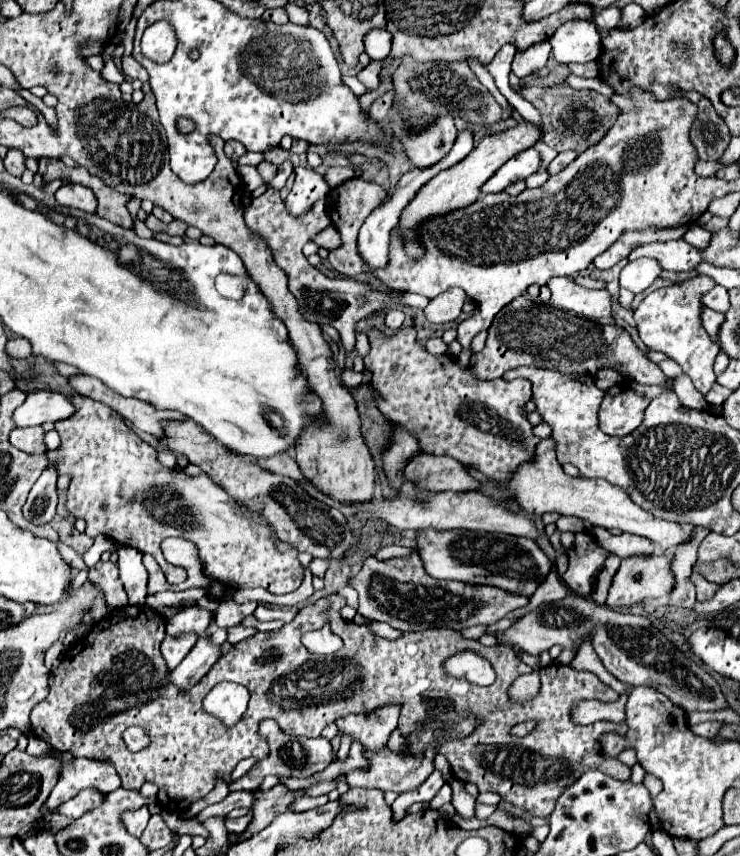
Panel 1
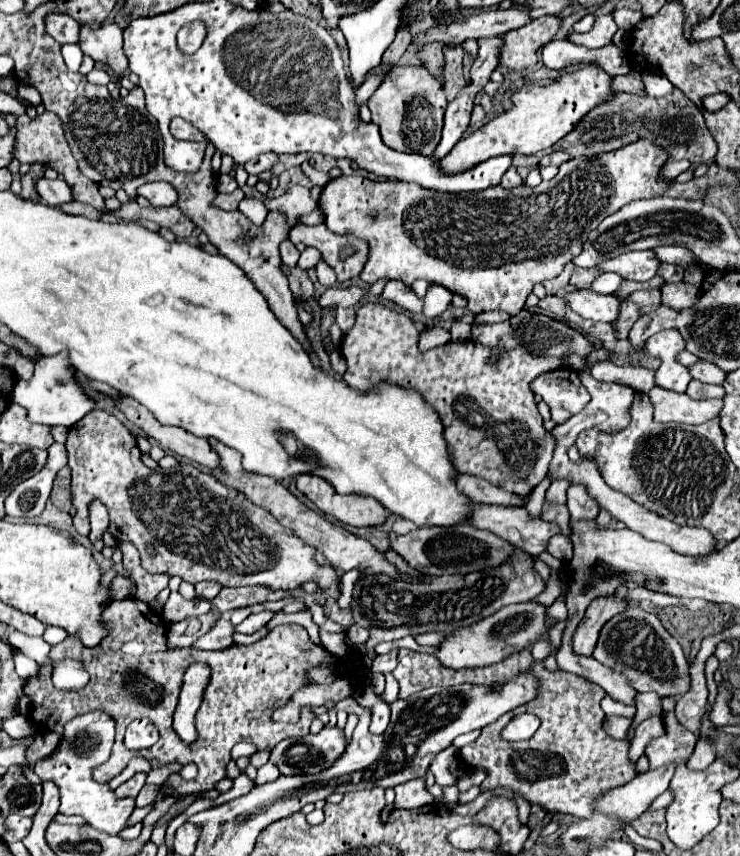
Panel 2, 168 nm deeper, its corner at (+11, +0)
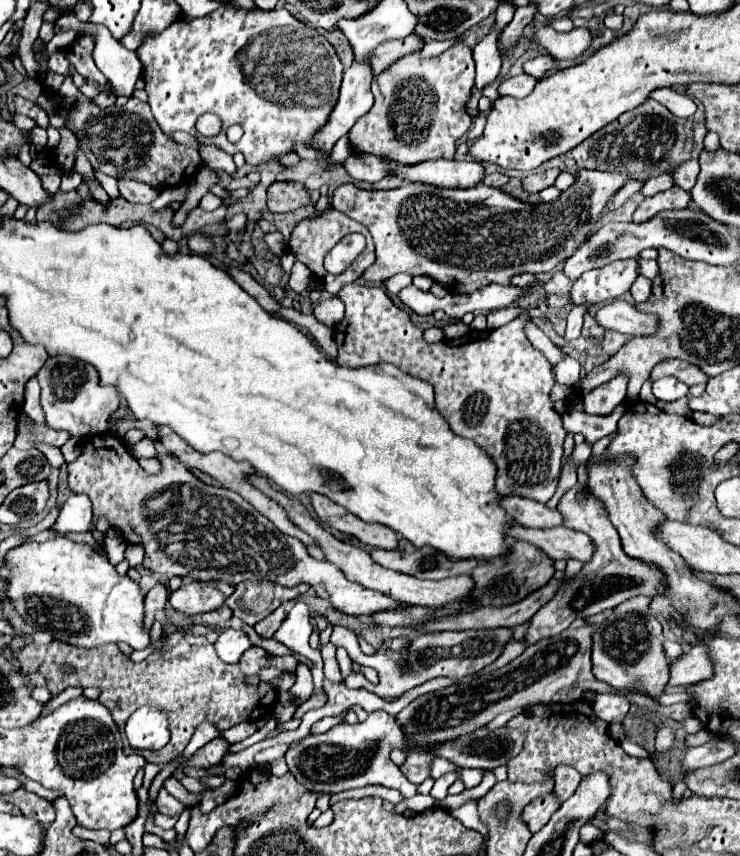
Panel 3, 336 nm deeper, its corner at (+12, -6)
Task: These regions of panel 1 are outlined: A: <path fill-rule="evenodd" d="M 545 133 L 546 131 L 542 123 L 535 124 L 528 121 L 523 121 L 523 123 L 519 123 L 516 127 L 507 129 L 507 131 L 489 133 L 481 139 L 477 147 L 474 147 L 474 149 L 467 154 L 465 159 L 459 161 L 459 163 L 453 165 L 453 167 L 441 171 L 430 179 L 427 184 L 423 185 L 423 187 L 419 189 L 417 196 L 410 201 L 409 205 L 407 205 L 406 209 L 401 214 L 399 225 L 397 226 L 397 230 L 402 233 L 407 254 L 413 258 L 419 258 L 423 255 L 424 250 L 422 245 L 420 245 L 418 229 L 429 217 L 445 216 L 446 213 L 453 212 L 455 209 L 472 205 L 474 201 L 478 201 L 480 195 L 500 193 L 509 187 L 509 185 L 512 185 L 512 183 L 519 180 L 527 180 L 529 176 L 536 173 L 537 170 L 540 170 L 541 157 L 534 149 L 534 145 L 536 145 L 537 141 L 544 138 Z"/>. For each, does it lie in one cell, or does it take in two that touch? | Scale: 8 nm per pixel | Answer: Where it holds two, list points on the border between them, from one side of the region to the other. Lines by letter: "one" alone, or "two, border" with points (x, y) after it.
A: two, border (533, 148), (525, 148), (511, 156), (479, 188), (482, 193)

